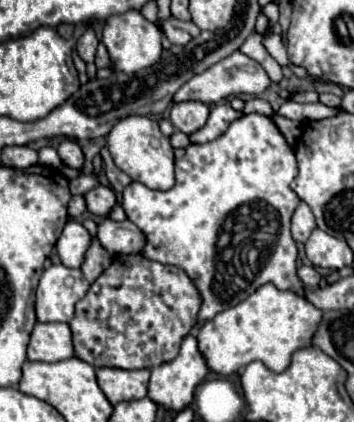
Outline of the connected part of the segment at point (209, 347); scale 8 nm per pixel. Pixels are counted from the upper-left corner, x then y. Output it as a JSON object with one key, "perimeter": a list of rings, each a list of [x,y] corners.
{"perimeter":[[[267,283],[243,303],[207,321],[197,333],[199,349],[209,369],[221,375],[237,373],[241,365],[245,367],[251,361],[261,361],[267,369],[281,373],[291,365],[291,355],[295,351],[313,345],[311,339],[319,329],[321,317],[323,309],[315,307],[303,291],[281,291]]]}

